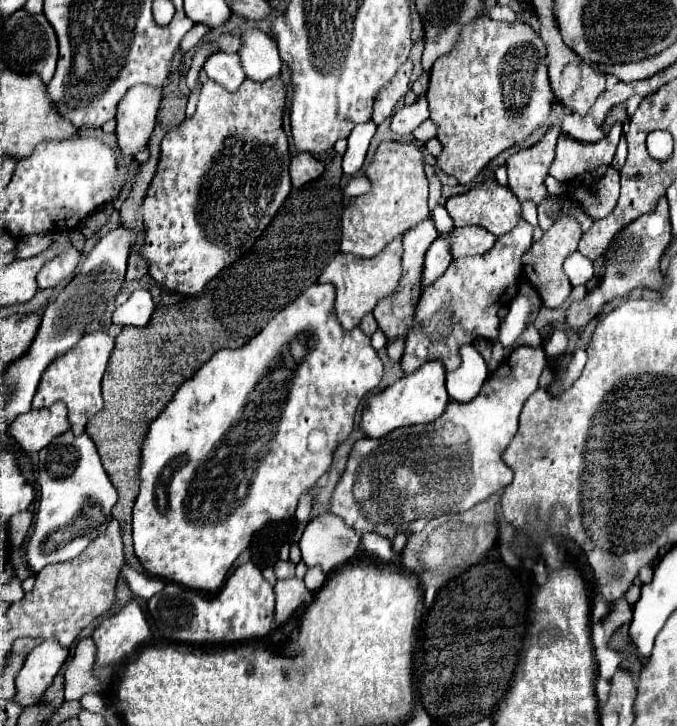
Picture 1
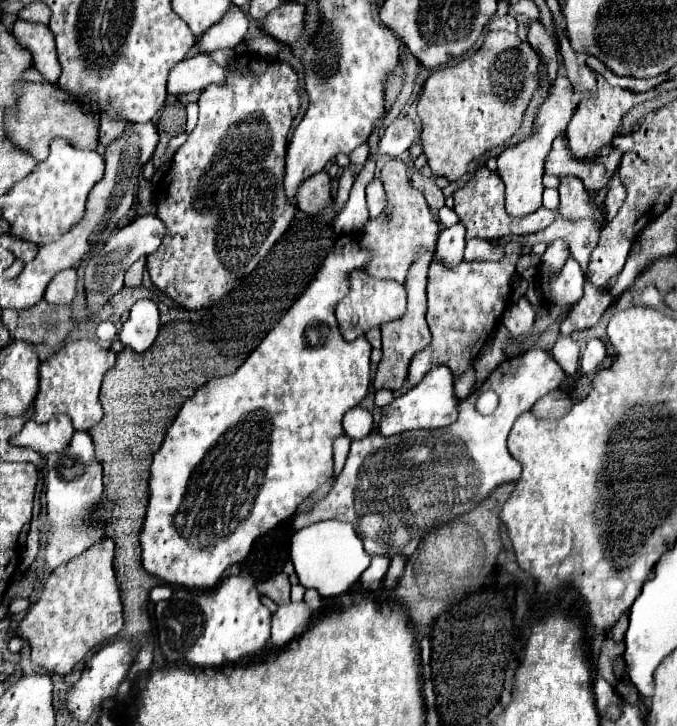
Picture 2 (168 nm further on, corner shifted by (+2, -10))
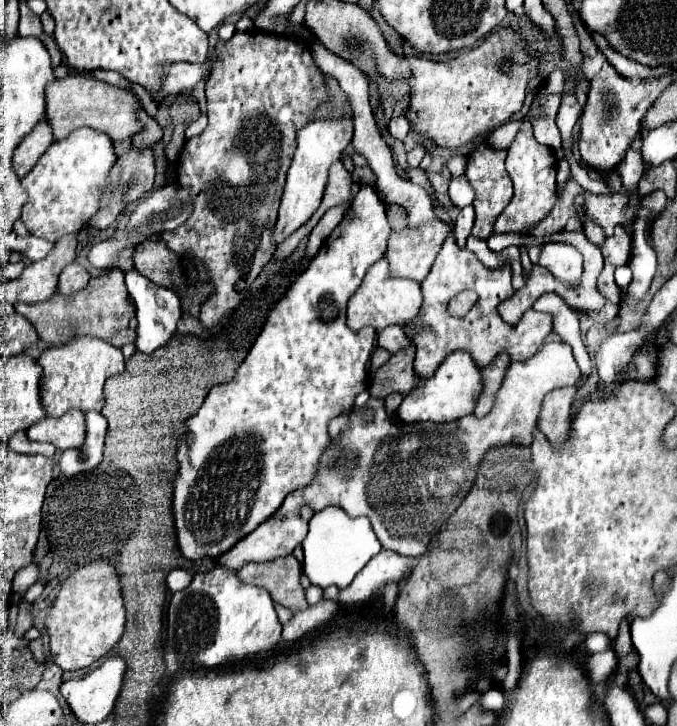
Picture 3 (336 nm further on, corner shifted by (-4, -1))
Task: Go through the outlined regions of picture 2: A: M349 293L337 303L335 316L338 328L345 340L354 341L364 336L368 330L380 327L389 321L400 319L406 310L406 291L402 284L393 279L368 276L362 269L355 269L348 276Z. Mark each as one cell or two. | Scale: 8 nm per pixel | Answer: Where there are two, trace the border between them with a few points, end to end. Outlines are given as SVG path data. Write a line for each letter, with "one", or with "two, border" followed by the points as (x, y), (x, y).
A: one

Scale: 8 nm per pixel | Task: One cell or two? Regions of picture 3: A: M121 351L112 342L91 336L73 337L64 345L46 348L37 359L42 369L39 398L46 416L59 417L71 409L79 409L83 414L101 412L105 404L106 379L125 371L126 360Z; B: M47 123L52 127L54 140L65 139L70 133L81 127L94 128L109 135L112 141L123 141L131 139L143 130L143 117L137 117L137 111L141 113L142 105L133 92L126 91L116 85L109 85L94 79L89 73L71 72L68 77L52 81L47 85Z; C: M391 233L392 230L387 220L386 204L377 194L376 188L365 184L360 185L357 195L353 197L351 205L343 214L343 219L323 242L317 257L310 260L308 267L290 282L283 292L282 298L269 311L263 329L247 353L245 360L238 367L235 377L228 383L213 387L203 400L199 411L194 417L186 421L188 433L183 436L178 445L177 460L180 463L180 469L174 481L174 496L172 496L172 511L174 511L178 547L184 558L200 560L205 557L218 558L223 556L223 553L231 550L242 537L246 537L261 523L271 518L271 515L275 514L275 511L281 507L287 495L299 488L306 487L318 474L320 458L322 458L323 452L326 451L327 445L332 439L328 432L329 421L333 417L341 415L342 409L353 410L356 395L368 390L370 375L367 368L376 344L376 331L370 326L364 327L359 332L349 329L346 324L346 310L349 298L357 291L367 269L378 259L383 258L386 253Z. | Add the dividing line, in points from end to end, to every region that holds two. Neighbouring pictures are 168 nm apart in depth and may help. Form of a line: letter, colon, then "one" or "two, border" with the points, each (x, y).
A: one
B: one
C: one

